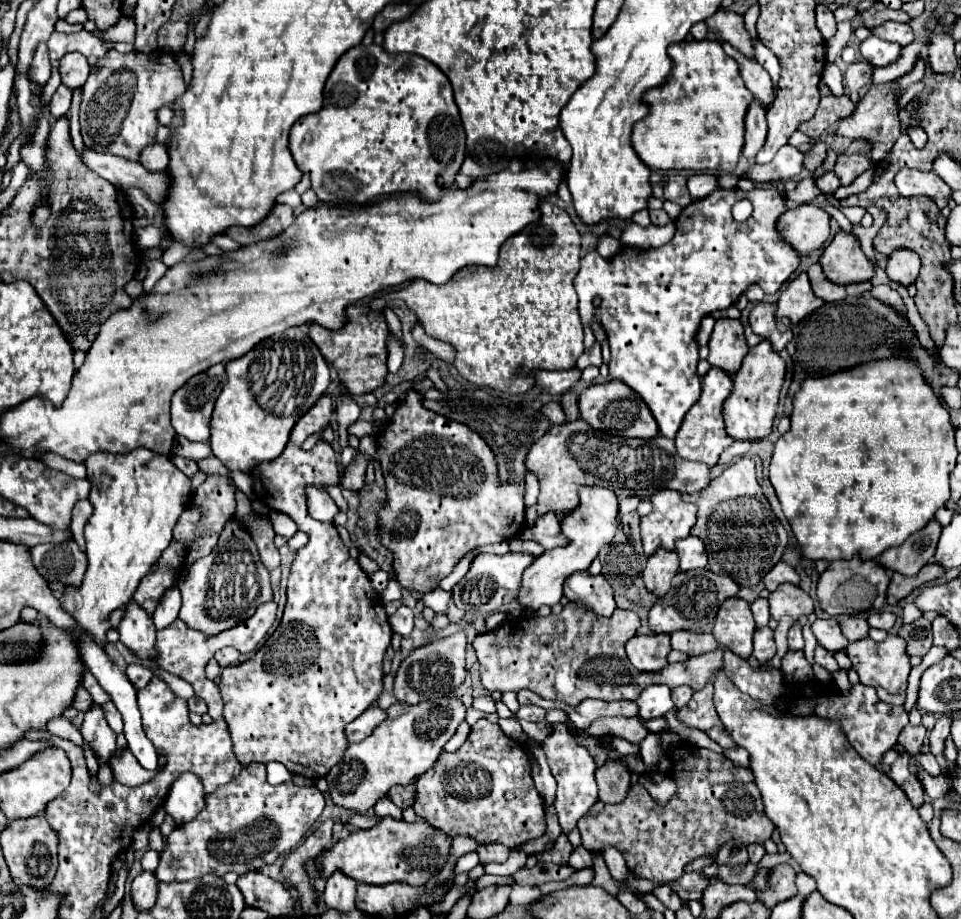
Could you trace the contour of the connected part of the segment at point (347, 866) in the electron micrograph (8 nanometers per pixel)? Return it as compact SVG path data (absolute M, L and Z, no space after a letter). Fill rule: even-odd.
M383 817L383 821L377 827L367 831L353 831L345 839L325 849L315 861L307 861L305 871L313 879L317 877L329 879L335 871L341 871L343 875L355 879L357 883L387 885L393 881L405 881L413 887L419 887L445 865L445 861L449 859L449 851L451 837L427 825L425 821L407 823Z

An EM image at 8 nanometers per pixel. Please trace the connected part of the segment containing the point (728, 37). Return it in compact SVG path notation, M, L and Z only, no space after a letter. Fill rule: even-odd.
M719 9L711 19L705 21L709 31L715 33L721 41L733 45L741 53L753 59L753 41L745 29L743 15L733 13L731 9Z

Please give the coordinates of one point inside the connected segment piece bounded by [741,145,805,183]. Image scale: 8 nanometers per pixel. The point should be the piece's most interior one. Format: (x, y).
(788, 162)

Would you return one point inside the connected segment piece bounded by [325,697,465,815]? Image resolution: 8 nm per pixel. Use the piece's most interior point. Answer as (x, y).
(403, 747)

